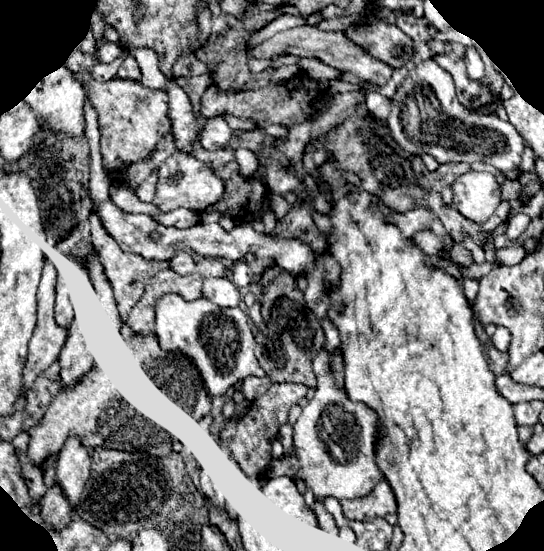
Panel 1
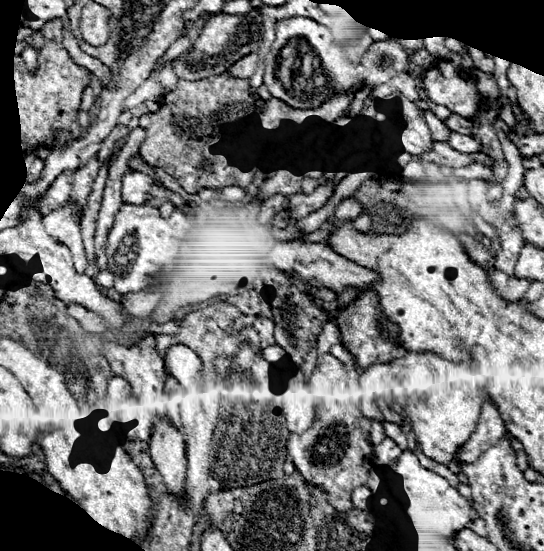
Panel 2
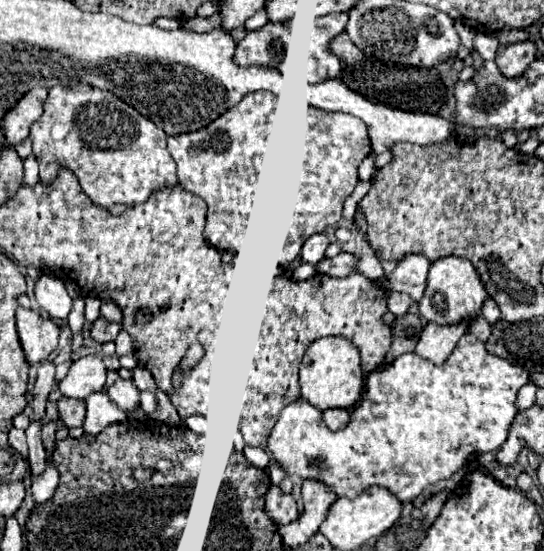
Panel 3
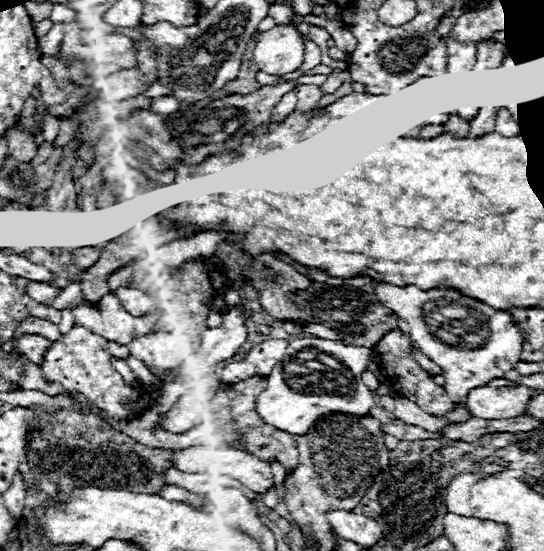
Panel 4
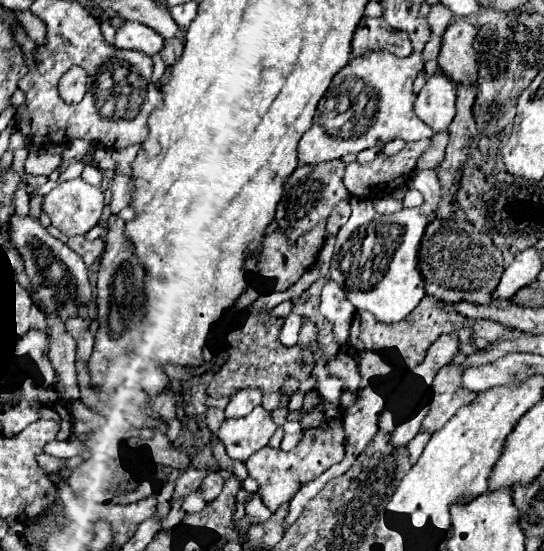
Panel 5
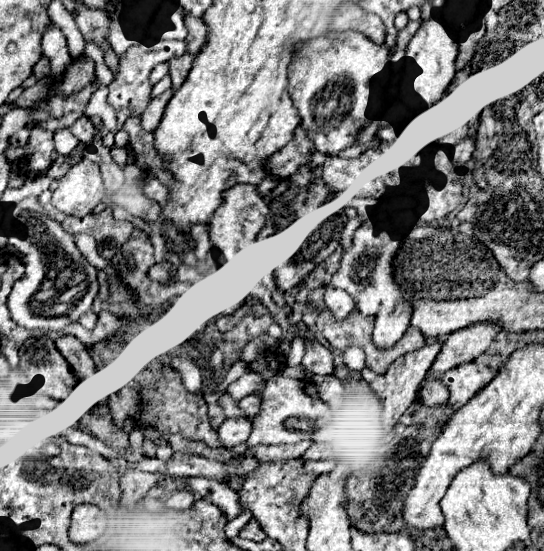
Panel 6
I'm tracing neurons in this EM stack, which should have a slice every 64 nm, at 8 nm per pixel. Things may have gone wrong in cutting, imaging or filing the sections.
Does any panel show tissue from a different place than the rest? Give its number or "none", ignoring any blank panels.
3

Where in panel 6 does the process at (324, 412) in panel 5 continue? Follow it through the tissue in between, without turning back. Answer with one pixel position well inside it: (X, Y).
(273, 492)

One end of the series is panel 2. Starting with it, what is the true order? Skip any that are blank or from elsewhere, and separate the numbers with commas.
2, 6, 1, 4, 5

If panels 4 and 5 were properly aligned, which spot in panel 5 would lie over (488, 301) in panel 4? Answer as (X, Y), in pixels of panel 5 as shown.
(335, 69)

